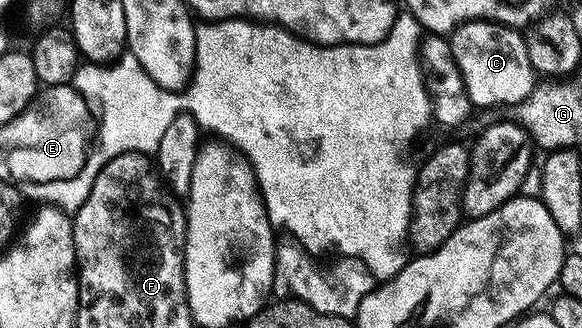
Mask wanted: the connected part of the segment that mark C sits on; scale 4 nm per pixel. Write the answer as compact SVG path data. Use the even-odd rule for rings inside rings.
M476 19L455 28L448 36L448 41L451 53L455 55L455 61L463 73L463 81L474 108L513 109L533 92L535 72L526 36L520 30L504 27L501 23L491 23L487 19Z

